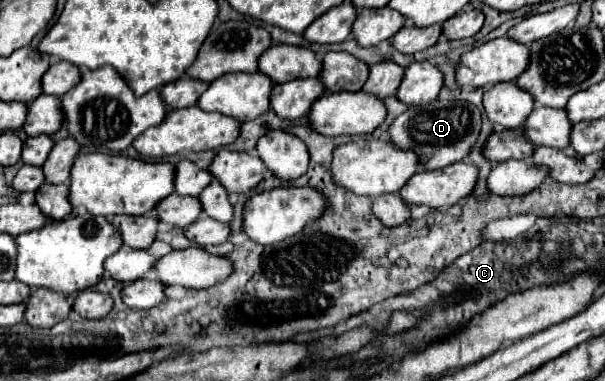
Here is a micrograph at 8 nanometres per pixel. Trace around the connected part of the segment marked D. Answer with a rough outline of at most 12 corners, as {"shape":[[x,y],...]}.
{"shape":[[469,101],[411,105],[389,141],[419,171],[463,161],[481,131]]}

